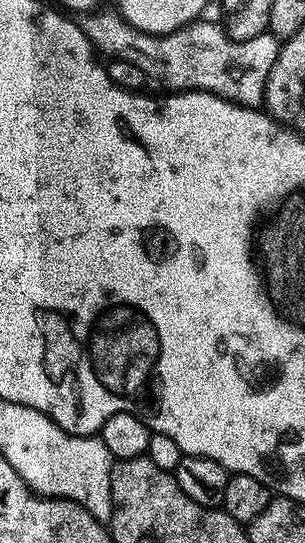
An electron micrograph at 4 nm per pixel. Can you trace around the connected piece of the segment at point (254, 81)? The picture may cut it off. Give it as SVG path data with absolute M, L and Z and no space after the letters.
M114 16L92 17L93 29L88 29L87 35L93 41L96 51L109 58L120 58L123 62L131 62L137 66L150 81L158 80L161 84L166 84L166 89L173 92L210 92L216 96L222 96L225 100L230 100L232 104L242 104L244 108L260 109L265 103L265 87L269 81L270 74L277 61L279 51L279 41L277 37L271 35L251 38L250 40L232 40L225 33L224 27L217 24L201 24L194 22L185 25L179 32L171 32L167 36L152 36L139 29L131 27L123 20Z

